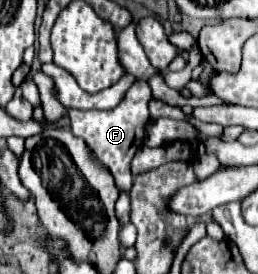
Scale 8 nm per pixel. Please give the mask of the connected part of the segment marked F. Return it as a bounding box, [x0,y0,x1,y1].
[33,72,151,192]

